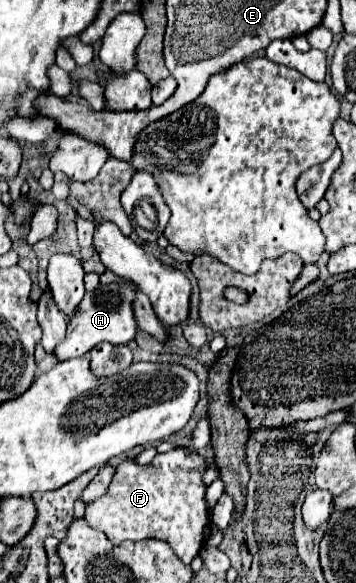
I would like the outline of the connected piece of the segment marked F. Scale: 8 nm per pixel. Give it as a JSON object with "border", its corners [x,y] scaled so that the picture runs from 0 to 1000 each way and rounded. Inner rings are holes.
{"border":[[[492,767],[469,777],[441,777],[435,787],[419,798],[402,798],[402,801],[374,794],[374,787],[351,787],[323,804],[323,818],[306,832],[301,849],[284,852],[278,859],[256,863],[239,873],[239,894],[250,897],[256,907],[295,914],[301,925],[317,935],[340,935],[357,925],[402,928],[402,925],[419,925],[419,921],[463,928],[463,931],[480,935],[492,952],[520,969],[537,969],[537,962],[559,952],[559,945],[576,931],[576,904],[587,901],[587,873],[581,873],[581,863],[576,863],[581,832],[570,825],[570,815],[576,815],[581,801],[587,801],[581,787],[570,780],[559,780],[553,774],[531,770],[531,767]]]}

